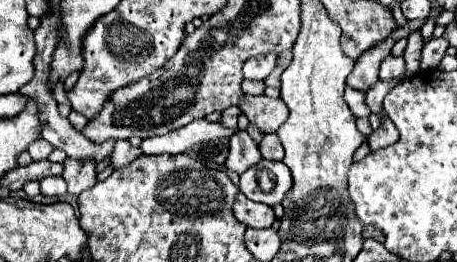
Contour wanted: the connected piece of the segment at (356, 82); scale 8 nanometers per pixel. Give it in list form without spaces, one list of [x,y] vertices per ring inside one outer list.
[[[411,20],[411,22],[407,22],[405,26],[397,28],[397,32],[391,34],[391,38],[387,38],[387,40],[381,42],[379,46],[373,46],[369,52],[365,52],[365,54],[361,56],[361,60],[355,62],[351,74],[347,77],[346,84],[365,94],[365,92],[379,80],[379,64],[381,64],[381,60],[385,60],[385,58],[389,56],[393,44],[395,44],[399,38],[409,36],[413,30],[421,28],[423,24],[425,24],[425,20]]]

